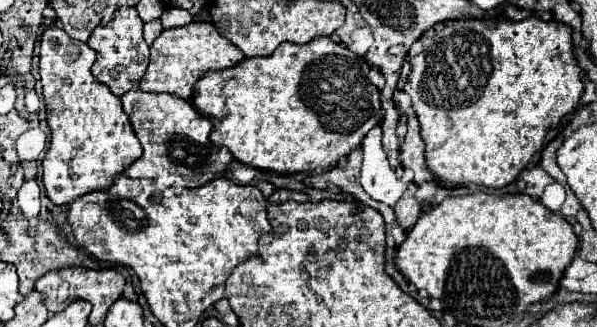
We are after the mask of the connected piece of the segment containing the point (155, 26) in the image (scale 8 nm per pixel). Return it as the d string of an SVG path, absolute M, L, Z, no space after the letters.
M152 20L152 22L146 22L146 24L144 24L144 40L146 40L148 44L152 44L154 38L156 38L160 32L162 32L160 20Z

